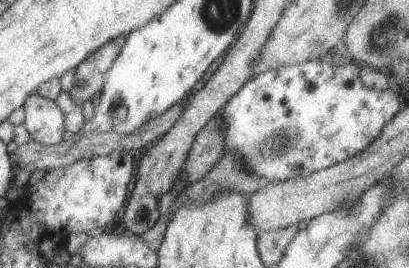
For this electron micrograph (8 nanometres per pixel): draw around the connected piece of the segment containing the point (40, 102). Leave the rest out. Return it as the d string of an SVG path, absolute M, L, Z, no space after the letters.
M36 91L24 101L24 124L33 142L55 146L68 138L64 115L55 100L42 97Z

